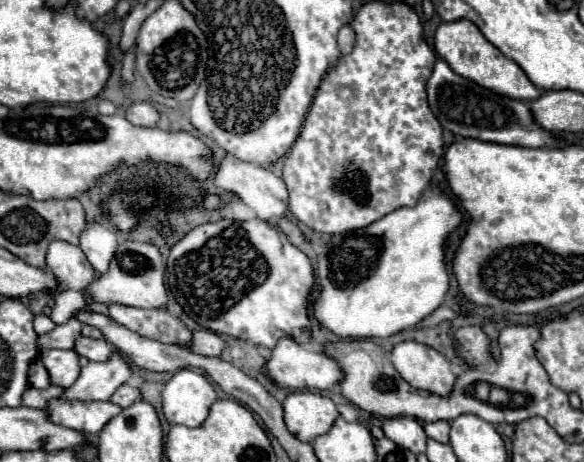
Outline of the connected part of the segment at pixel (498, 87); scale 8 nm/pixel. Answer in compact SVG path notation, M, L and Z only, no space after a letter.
M468 19L440 23L434 33L434 49L458 75L478 83L480 87L486 87L498 95L522 99L526 103L540 97L540 91L536 89L536 85L530 83L526 73L520 69L520 65L514 63L512 59L508 59L506 55L502 55Z

